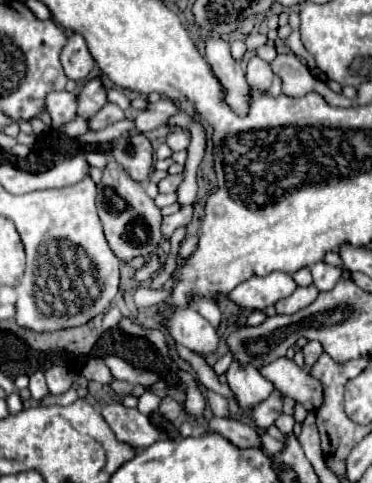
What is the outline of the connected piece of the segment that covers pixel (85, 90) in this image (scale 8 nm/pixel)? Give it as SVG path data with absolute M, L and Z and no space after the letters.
M91 78L79 92L77 96L79 100L79 110L77 114L83 116L85 120L91 118L95 112L99 112L103 108L103 104L107 102L107 92L105 92L105 86L101 82L101 78Z

